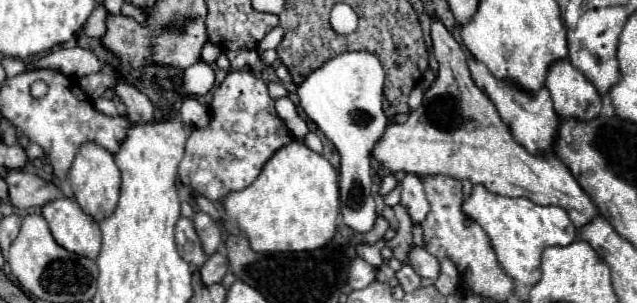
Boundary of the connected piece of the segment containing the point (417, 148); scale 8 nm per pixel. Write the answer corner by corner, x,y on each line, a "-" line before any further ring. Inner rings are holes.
437,16
431,20
431,38
433,54
439,62
435,82
425,90
423,104
409,114
405,124
389,124
385,128
371,156
391,174
415,174
419,178
441,174
483,184
495,194
523,196
541,206
563,206
581,232
585,224
599,216
599,210
575,182
567,166
553,152
529,154
511,138
493,102
473,84
467,68
467,50

